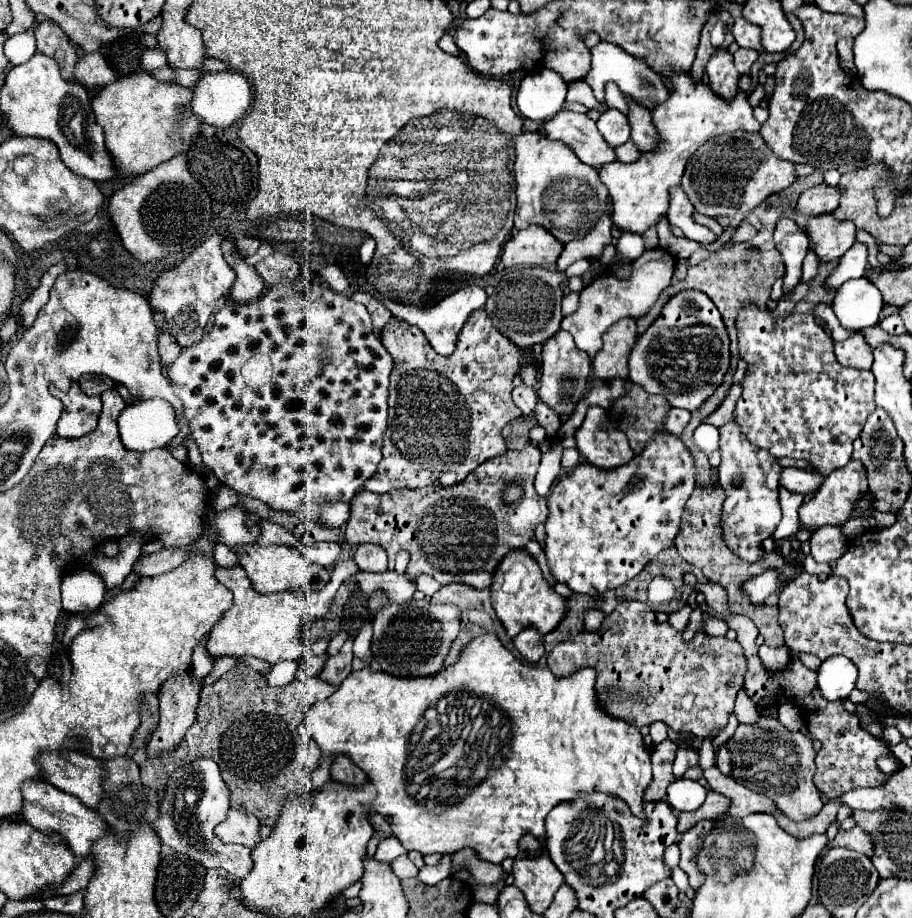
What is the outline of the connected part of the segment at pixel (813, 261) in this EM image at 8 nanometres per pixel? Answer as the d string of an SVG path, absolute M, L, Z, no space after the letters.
M808 251L806 259L804 259L804 273L802 273L802 283L810 283L816 275L818 275L818 259L812 251Z

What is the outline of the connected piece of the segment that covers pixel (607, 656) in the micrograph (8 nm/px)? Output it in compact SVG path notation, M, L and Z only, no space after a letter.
M622 601L606 619L604 619L604 627L600 627L600 631L582 631L562 643L558 643L550 655L548 655L548 667L550 671L556 675L556 677L562 677L562 675L572 675L572 671L576 667L596 667L596 697L598 697L598 703L600 707L604 707L610 715L616 715L618 719L626 719L628 723L634 723L634 727L646 727L646 725L652 725L654 721L664 721L672 731L676 733L690 733L694 737L702 737L702 739L712 739L712 737L718 737L718 733L728 725L728 717L734 709L734 699L738 695L738 691L744 687L744 675L746 675L746 657L744 657L744 651L740 647L738 641L728 641L726 637L710 637L706 633L698 633L694 637L692 643L684 643L682 641L682 633L678 633L676 629L672 629L668 622L659 622L656 613L652 609L646 607L646 603L642 601Z

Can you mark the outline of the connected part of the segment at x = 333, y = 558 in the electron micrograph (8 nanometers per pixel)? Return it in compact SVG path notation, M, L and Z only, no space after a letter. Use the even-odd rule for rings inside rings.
M314 543L314 545L304 545L302 555L322 567L332 567L336 561L342 557L342 545L340 543Z

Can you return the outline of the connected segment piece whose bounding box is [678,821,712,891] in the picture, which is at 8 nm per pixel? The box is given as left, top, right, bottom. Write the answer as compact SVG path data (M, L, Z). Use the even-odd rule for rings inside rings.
M700 821L696 823L690 831L686 831L682 837L680 837L680 867L686 871L688 875L688 881L690 881L690 887L696 891L698 885L704 883L704 875L698 867L698 853L700 853L700 847L706 839L706 835L712 831L712 825L710 821Z

